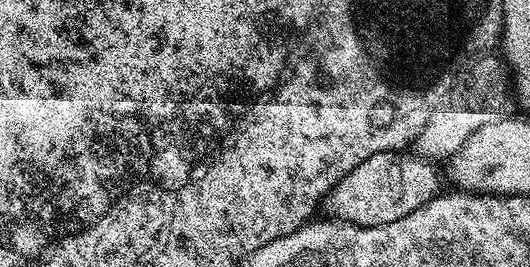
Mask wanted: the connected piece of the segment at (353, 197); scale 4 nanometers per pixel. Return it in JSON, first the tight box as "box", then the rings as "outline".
{"box":[324,152,411,228],"outline":[[[394,152],[372,154],[350,171],[330,190],[324,208],[333,219],[356,224],[362,228],[387,225],[411,212],[407,198],[406,179],[401,173],[401,159]]]}

